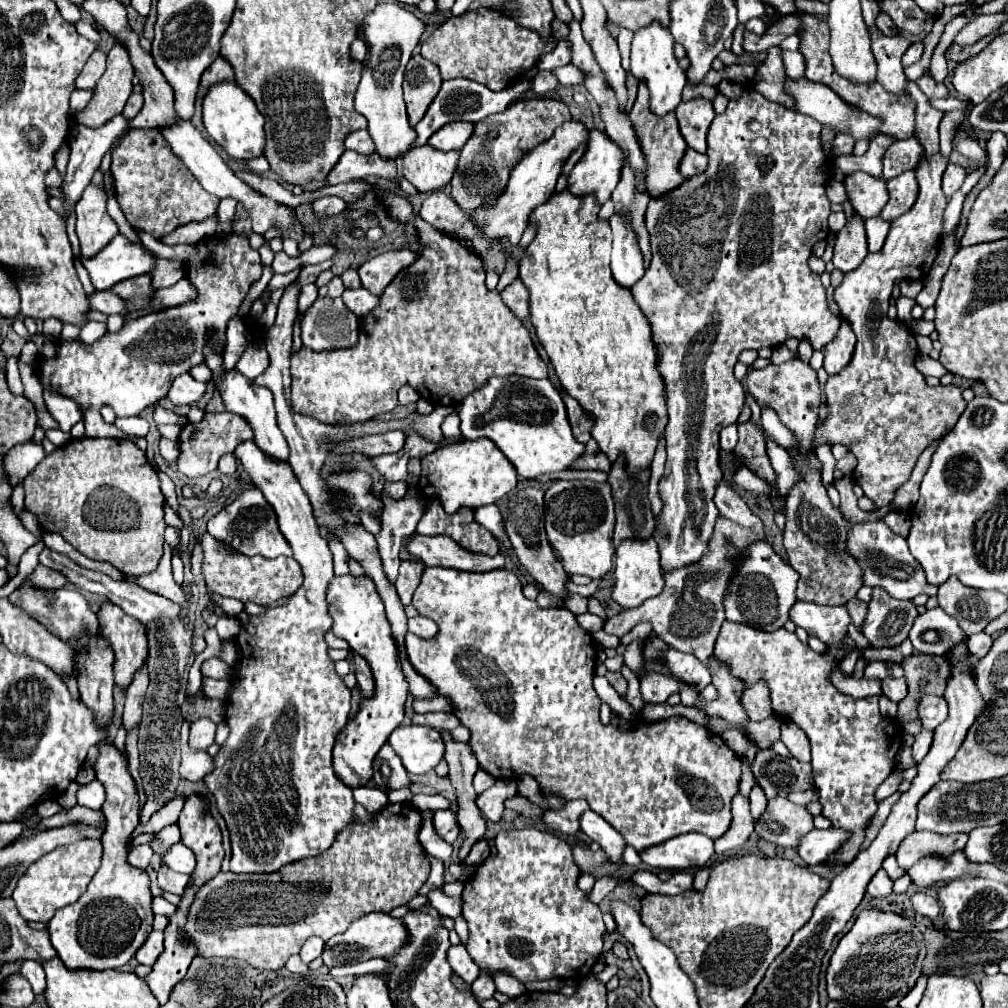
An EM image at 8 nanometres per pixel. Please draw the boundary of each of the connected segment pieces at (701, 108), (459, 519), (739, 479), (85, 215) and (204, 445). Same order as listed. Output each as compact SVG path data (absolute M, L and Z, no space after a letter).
M695 97L691 101L681 103L675 113L677 113L681 135L687 141L687 145L699 153L705 153L707 129L715 117L713 101L709 101L705 97Z
M437 497L427 499L427 507L417 525L417 533L449 535L467 551L483 553L489 557L495 557L499 553L497 539L475 521L473 509L459 509L457 513L449 515L441 509L441 501L437 501Z
M742 467L734 476L734 483L741 489L770 496L771 487L753 474L746 467Z
M89 185L75 207L77 237L83 257L93 257L93 253L99 253L119 233L117 223L105 209L105 199L107 197L101 187Z
M207 413L201 423L187 423L181 431L179 445L181 445L181 457L177 461L179 471L189 478L198 478L215 470L219 459L233 453L235 447L247 439L253 439L253 429L249 429L249 423L243 417L237 417L233 413Z

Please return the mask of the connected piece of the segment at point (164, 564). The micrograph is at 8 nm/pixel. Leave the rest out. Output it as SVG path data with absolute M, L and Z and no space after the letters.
M164 543L164 554L161 559L161 567L157 567L157 571L149 573L149 575L143 575L143 577L131 577L129 581L141 585L143 589L149 589L153 593L159 593L167 599L171 599L173 603L185 607L187 603L187 597L183 593L183 589L173 581L173 575L171 575L171 555L169 555L169 545Z

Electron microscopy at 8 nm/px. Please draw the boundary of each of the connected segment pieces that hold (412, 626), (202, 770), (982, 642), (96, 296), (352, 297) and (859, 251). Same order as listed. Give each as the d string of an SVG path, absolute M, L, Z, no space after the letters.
M417 615L417 617L409 619L409 631L419 637L433 637L437 633L437 625L431 619Z
M182 721L181 727L181 777L189 781L203 781L205 773L213 771L213 757L205 751L195 751L187 747L187 734L189 734L190 723Z
M979 633L979 635L971 635L969 637L969 651L971 653L977 653L977 655L985 655L989 649L991 649L991 645L993 645L993 637L989 635L989 633Z
M95 291L93 295L87 295L87 297L89 297L89 307L95 311L101 311L105 315L111 315L111 313L125 315L123 301L111 291Z
M345 289L345 293L343 293L343 303L345 303L345 307L347 309L351 309L357 317L365 317L365 315L369 315L375 307L377 307L377 301L379 301L379 297L373 297L373 293L369 293L367 289L355 289L355 291L351 291L351 289Z
M853 217L837 233L837 241L833 247L833 265L835 265L835 269L849 273L863 263L867 253L869 253L869 249L867 249L863 221Z

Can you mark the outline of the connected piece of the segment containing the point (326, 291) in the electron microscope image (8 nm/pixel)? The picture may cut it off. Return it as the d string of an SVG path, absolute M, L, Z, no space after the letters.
M333 277L327 285L319 287L319 297L341 297L341 293L343 293L341 277Z

